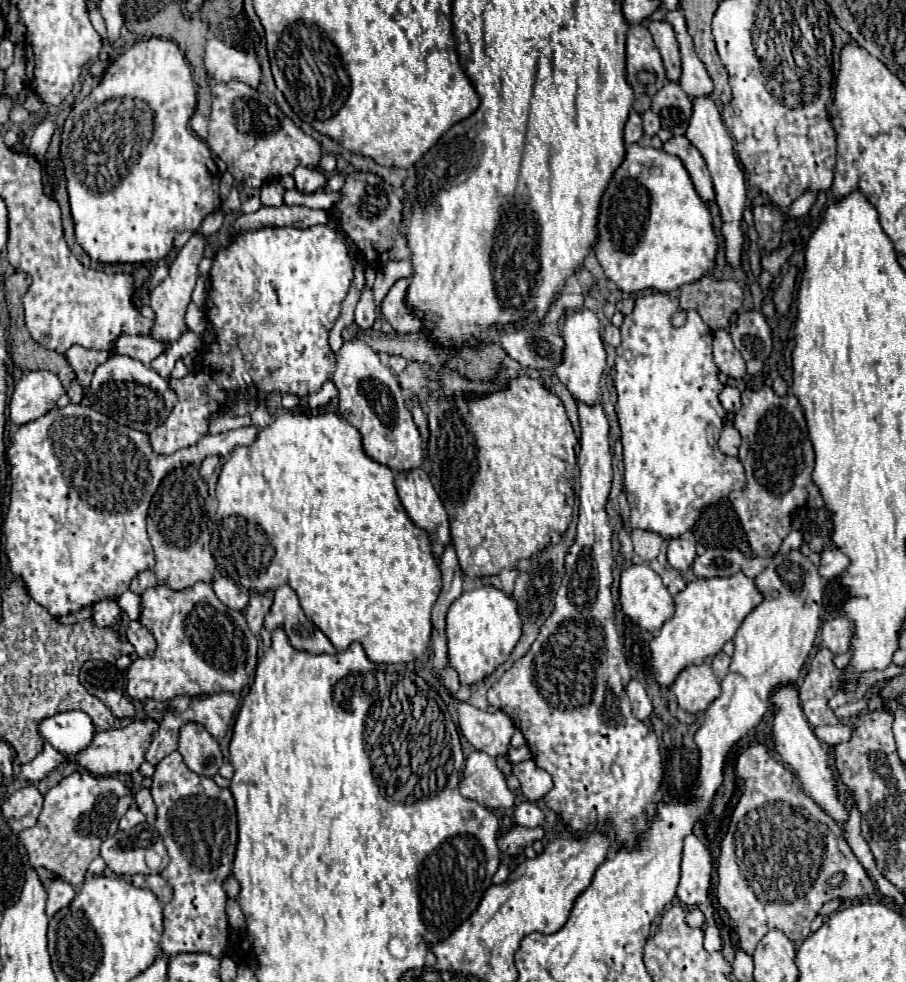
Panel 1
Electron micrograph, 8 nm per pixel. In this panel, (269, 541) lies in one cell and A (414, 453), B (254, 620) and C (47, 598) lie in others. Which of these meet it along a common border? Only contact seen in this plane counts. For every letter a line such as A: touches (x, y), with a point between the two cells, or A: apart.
A: touches (362, 444)
B: touches (258, 593)
C: touches (245, 446)

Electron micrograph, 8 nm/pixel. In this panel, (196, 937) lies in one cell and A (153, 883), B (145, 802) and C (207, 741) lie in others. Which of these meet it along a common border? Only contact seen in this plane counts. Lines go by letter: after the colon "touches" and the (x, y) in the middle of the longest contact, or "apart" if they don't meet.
A: touches (170, 885)
B: touches (154, 805)
C: touches (191, 769)

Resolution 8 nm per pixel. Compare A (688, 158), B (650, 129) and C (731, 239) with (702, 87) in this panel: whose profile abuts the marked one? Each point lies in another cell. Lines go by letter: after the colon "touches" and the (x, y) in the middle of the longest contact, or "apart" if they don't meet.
A: apart
B: apart
C: touches (700, 95)

